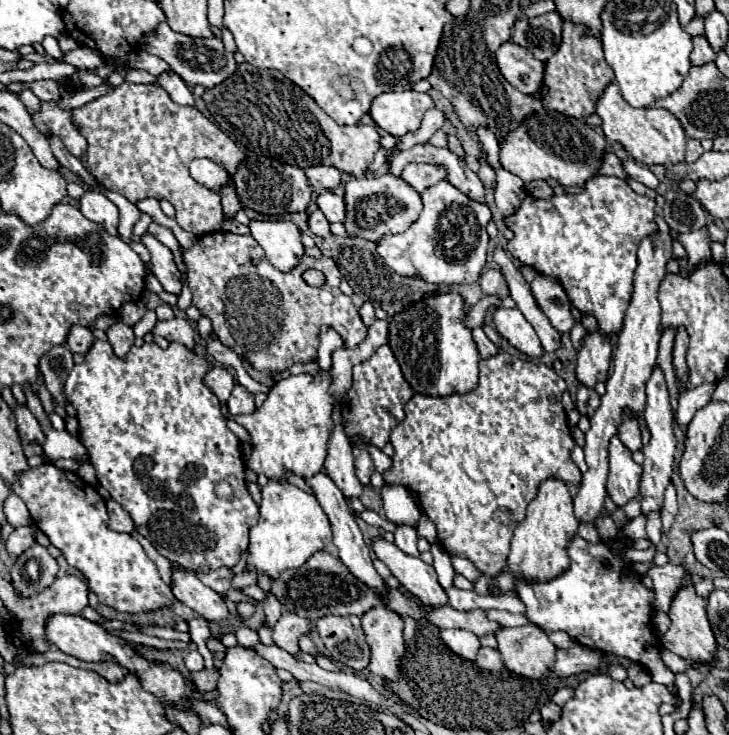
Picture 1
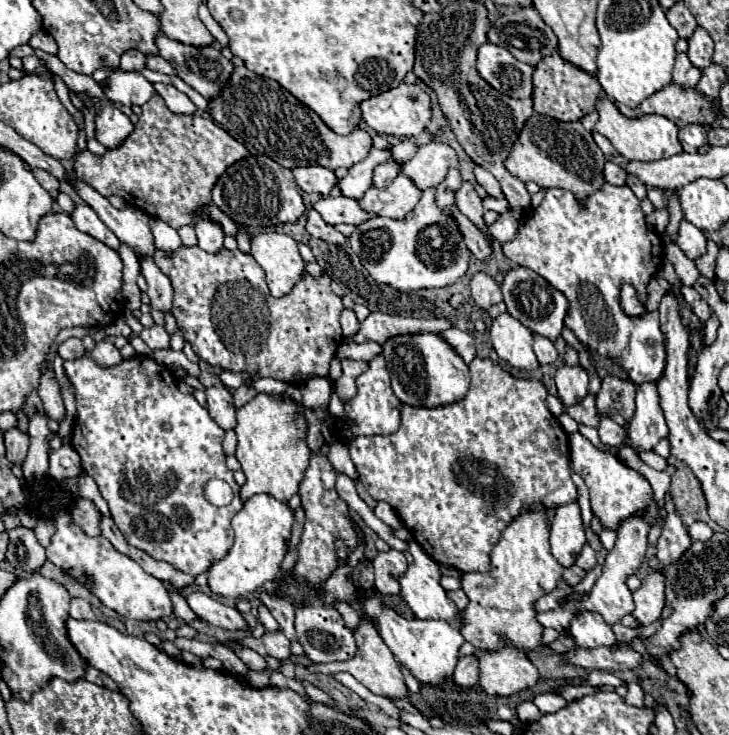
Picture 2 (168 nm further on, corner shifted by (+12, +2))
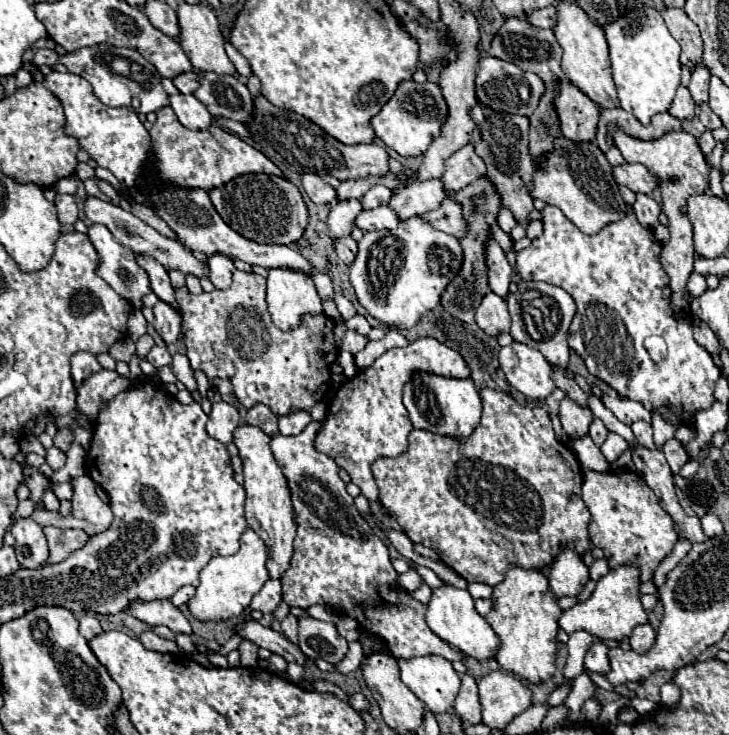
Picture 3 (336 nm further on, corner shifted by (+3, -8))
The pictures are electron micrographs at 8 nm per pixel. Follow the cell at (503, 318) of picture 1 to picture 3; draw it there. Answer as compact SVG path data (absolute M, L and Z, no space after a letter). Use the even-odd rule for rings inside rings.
M513 342L499 350L499 364L507 382L527 398L545 400L555 390L551 364L539 350Z

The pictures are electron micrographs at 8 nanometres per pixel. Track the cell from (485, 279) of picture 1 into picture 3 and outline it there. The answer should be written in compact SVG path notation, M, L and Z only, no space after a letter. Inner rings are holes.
M489 292L477 308L475 322L487 336L499 336L503 332L509 332L511 316L507 312L505 300L501 296Z

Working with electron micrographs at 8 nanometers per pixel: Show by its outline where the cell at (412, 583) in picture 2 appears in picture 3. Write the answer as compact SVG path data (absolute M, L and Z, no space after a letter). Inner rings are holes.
M441 586L441 588L433 590L433 596L427 604L425 618L427 618L429 628L439 638L453 644L455 648L459 648L469 658L475 658L479 662L489 662L499 648L499 636L489 626L489 622L475 610L473 598L467 590L459 590L459 588L453 588L453 586Z

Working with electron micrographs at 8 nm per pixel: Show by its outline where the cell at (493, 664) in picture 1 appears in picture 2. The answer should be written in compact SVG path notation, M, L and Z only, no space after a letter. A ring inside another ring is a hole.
M462 656L458 660L458 666L454 670L454 680L456 684L460 686L474 686L478 684L478 678L480 678L480 662L476 656Z

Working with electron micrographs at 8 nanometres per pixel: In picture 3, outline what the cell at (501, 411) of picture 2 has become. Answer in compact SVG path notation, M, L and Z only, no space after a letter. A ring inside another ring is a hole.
M481 390L481 400L483 400L483 416L479 426L475 428L475 432L463 442L459 444L455 438L445 438L445 436L437 436L433 432L427 430L411 430L409 434L409 450L397 458L379 458L373 462L373 476L379 488L379 498L381 504L393 514L393 518L397 520L397 524L401 526L401 530L409 536L409 540L413 544L423 544L435 552L439 552L443 564L451 570L455 570L459 576L463 576L467 582L483 582L489 586L497 586L503 578L505 572L511 566L519 566L525 570L541 570L549 564L555 562L557 554L561 548L571 548L575 550L579 556L583 556L589 548L591 548L591 538L587 532L587 526L591 522L591 514L585 506L585 502L581 500L581 484L583 484L583 470L575 458L575 454L571 450L567 450L553 434L553 426L549 420L549 414L535 406L535 408L525 408L521 404L517 404L509 394L505 392L495 392L495 390Z

